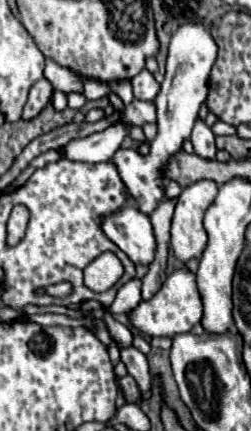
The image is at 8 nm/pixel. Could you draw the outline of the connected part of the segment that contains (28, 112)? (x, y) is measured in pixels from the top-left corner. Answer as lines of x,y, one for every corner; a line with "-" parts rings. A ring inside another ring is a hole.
41,80
41,82
33,84
33,88
29,90
27,104
25,104
25,108
23,108
23,118
25,118
25,120
35,118
35,116
45,108
45,104
47,104
49,98
51,98
51,94
53,94
53,86
51,86
49,80

